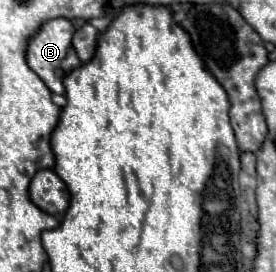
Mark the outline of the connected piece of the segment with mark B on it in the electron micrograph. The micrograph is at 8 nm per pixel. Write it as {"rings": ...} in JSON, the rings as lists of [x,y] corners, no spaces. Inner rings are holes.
{"rings":[[[55,18],[45,22],[27,46],[27,64],[55,94],[65,94],[63,76],[81,64],[71,44],[73,32],[67,18]]]}

